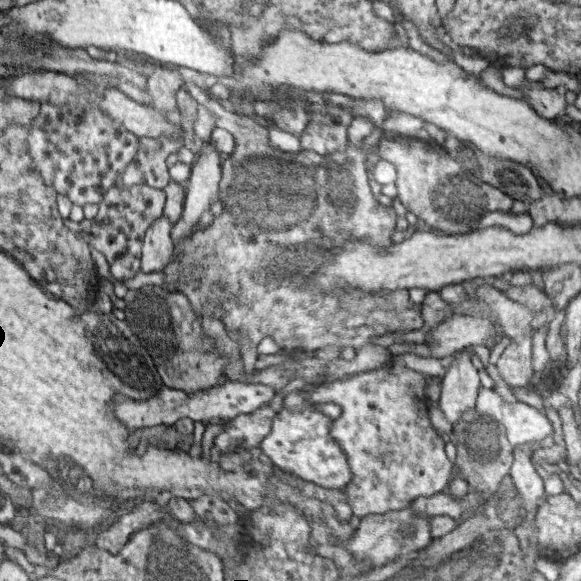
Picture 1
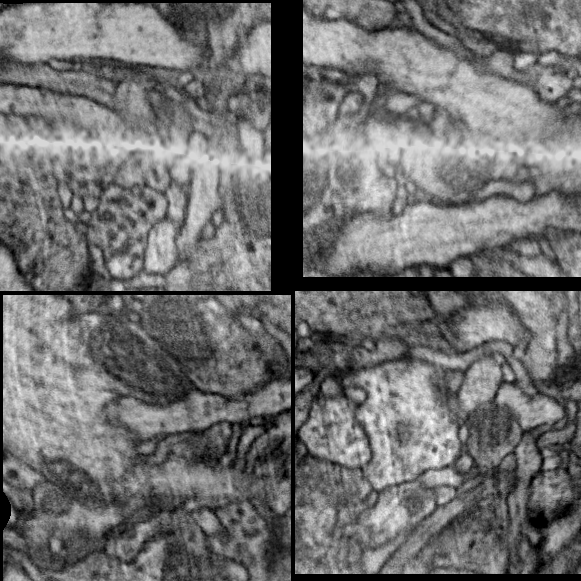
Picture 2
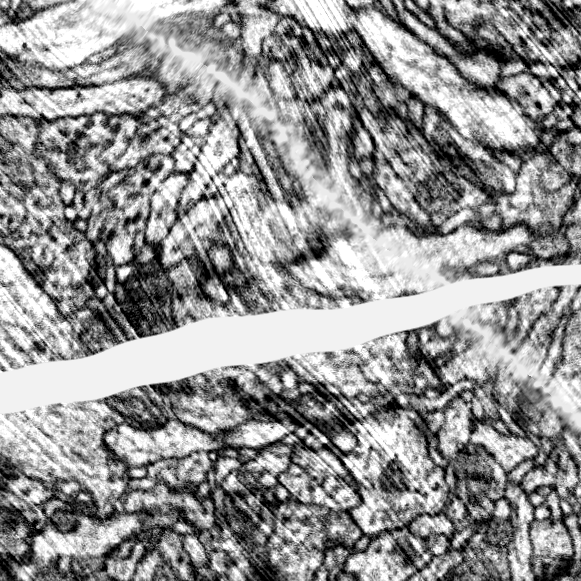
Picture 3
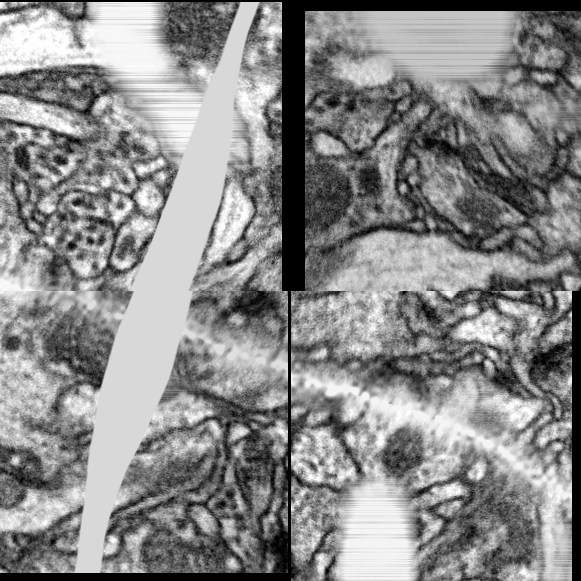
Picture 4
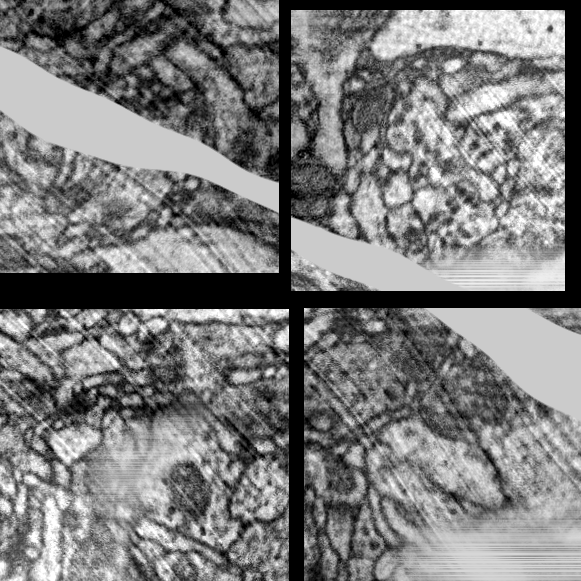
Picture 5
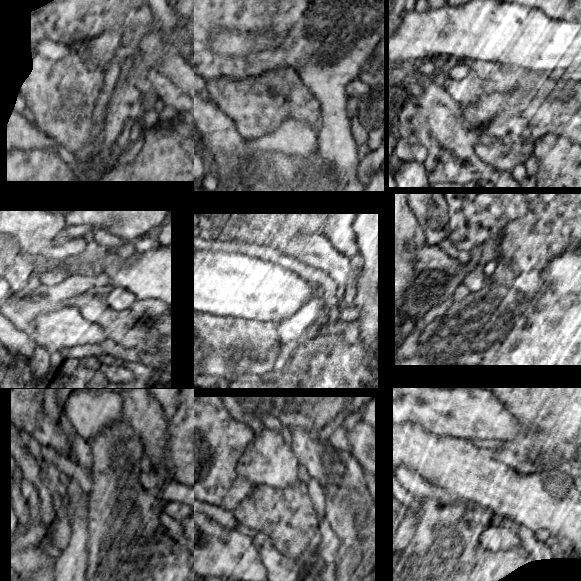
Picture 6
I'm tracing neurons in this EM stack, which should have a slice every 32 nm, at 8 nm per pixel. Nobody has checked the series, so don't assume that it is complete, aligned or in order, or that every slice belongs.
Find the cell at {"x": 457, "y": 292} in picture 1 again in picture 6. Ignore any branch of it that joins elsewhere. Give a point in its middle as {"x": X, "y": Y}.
{"x": 119, "y": 298}

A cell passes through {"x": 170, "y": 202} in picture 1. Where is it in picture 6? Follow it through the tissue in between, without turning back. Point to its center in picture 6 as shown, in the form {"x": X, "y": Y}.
{"x": 410, "y": 176}

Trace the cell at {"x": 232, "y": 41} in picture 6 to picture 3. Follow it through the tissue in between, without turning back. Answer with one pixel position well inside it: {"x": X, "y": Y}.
{"x": 491, "y": 118}

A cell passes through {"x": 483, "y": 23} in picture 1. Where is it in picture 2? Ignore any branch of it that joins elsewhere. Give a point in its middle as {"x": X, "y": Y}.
{"x": 541, "y": 18}

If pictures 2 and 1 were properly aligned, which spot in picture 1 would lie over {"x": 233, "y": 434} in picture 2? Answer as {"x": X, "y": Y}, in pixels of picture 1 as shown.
{"x": 196, "y": 430}

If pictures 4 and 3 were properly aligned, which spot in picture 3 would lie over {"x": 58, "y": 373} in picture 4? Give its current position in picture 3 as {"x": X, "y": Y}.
{"x": 98, "y": 413}

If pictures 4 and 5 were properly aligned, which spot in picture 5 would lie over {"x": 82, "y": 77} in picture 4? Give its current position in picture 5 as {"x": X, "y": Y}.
{"x": 444, "y": 59}

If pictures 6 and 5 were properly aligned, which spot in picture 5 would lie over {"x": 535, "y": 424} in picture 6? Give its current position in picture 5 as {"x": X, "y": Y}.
{"x": 526, "y": 500}

